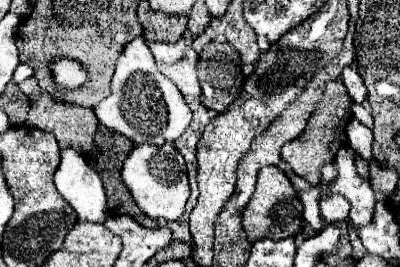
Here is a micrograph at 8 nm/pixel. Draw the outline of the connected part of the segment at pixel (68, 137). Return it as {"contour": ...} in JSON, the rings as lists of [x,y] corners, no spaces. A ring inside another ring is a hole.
{"contour":[[[33,76],[29,80],[25,80],[25,82],[21,82],[19,90],[31,100],[31,110],[29,110],[29,116],[27,116],[27,124],[31,128],[39,128],[43,132],[53,134],[61,148],[69,146],[69,148],[73,148],[73,150],[77,150],[81,154],[91,152],[91,148],[93,148],[93,134],[95,134],[95,128],[97,128],[97,118],[95,118],[91,108],[71,106],[67,102],[61,102],[61,100],[53,98],[49,92],[45,92],[37,84],[37,80]]]}

